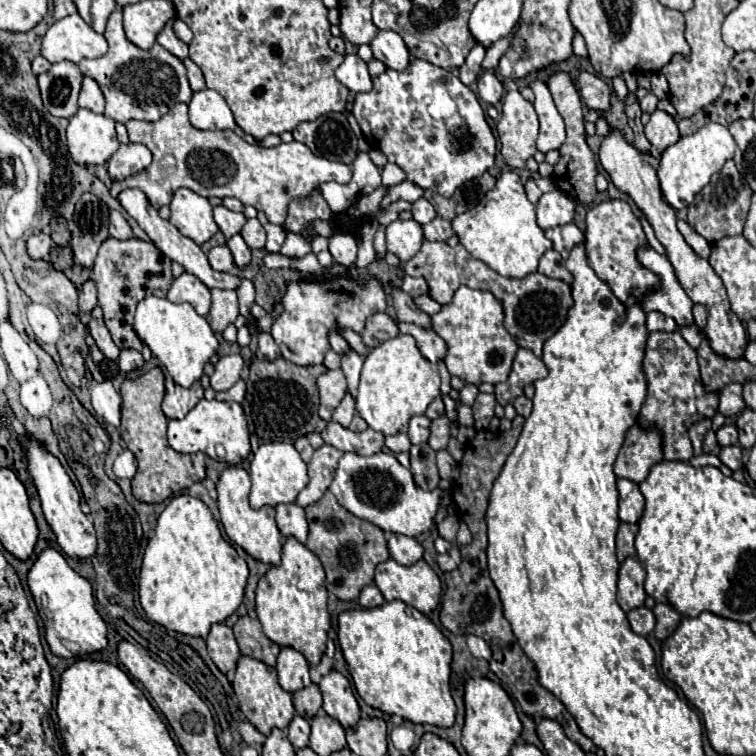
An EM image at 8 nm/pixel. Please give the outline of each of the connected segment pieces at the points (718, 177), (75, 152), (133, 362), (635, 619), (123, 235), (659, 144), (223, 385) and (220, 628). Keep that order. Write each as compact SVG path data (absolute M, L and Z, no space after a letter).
M728 160L722 172L714 174L710 184L704 186L704 190L700 190L700 194L696 194L694 202L688 206L688 224L708 242L716 242L724 236L736 236L744 228L744 220L750 208L752 194L754 192L750 190L750 186L744 182L740 172L736 170L734 160Z
M80 108L68 124L68 150L78 164L104 164L118 150L114 120Z
M126 348L120 352L120 370L122 372L132 372L134 368L140 368L144 364L144 358L138 350L132 350L132 348Z
M646 606L630 610L628 612L628 620L630 620L632 630L636 634L640 634L640 636L648 636L654 630L654 624L656 624L656 618L654 618L652 610L648 610Z
M116 210L110 212L110 236L118 238L118 240L128 240L132 238L132 230L128 226L128 222L124 220L124 216Z
M656 110L650 116L650 122L644 126L644 132L646 132L646 138L650 140L652 148L658 152L664 152L668 146L676 144L680 138L674 118L662 110Z
M240 354L222 356L214 368L214 374L210 376L212 388L220 392L220 390L228 390L230 386L234 386L240 380L242 366L244 366L244 360Z
M212 624L210 634L206 638L208 644L208 654L212 662L218 666L222 674L230 674L236 670L236 662L240 658L240 650L236 644L236 638L232 634L232 628L226 624Z

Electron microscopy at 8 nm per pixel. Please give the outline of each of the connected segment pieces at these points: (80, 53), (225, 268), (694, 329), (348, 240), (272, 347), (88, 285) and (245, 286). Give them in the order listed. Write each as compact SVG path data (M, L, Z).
M80 14L56 20L42 38L42 56L48 62L80 62L82 58L100 58L108 50L102 34L94 32Z
M216 246L208 252L208 260L210 266L218 272L230 272L230 274L238 274L238 266L234 264L232 252L228 246Z
M686 326L686 328L678 328L680 330L680 334L684 336L684 340L696 350L698 346L700 346L700 342L702 342L702 330L698 328L698 326Z
M336 230L330 236L330 254L334 256L334 262L342 266L352 266L356 262L356 236L346 230Z
M260 332L260 334L258 334L258 348L260 348L264 360L274 360L274 358L280 356L278 346L276 346L274 338L272 338L268 332Z
M86 280L82 284L82 290L80 290L80 310L82 312L90 312L92 306L98 304L98 298L96 298L96 284L92 280Z
M242 278L242 284L240 284L240 288L236 290L236 294L238 294L238 300L240 300L240 314L242 314L246 320L252 320L252 322L254 322L254 318L250 316L250 306L254 304L254 284L252 284L250 280Z

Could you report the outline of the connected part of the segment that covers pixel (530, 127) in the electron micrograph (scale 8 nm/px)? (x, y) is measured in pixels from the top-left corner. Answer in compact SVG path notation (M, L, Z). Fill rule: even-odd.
M518 90L504 96L496 128L502 142L500 154L504 162L512 168L524 168L526 160L538 150L539 121L534 106L524 100Z

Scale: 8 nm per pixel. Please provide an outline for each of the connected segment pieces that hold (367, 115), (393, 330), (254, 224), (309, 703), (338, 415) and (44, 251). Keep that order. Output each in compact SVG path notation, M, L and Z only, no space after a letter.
M416 60L404 72L386 70L384 74L372 78L372 82L374 88L370 92L360 92L356 96L352 114L358 120L370 148L382 150L388 162L398 164L406 172L410 182L450 198L458 186L476 176L482 176L488 168L494 166L496 138L486 122L476 94L466 84L462 84L458 76L426 60Z
M374 314L372 318L368 318L366 328L362 332L362 340L368 348L380 346L382 342L396 338L398 336L398 322L392 320L388 314Z
M254 218L254 220L248 220L246 226L242 228L242 238L244 242L248 244L248 248L264 248L266 246L266 230L264 226Z
M310 684L308 688L294 692L294 708L302 718L314 718L322 706L322 694L316 684Z
M348 394L348 396L340 402L340 406L334 410L332 420L334 420L334 422L338 422L338 424L342 424L342 426L346 428L346 426L350 424L352 416L354 416L354 400L352 400L352 396Z
M38 232L38 234L32 234L28 238L28 254L36 260L42 260L42 258L48 258L50 254L50 248L52 248L52 238L44 232Z

